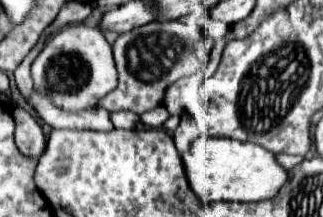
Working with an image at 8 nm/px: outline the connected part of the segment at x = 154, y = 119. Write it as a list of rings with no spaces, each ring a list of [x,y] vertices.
[[[157,106],[155,110],[143,112],[139,118],[141,118],[141,122],[143,122],[145,126],[149,126],[149,128],[161,128],[163,122],[169,118],[169,112],[167,112],[165,106]]]

